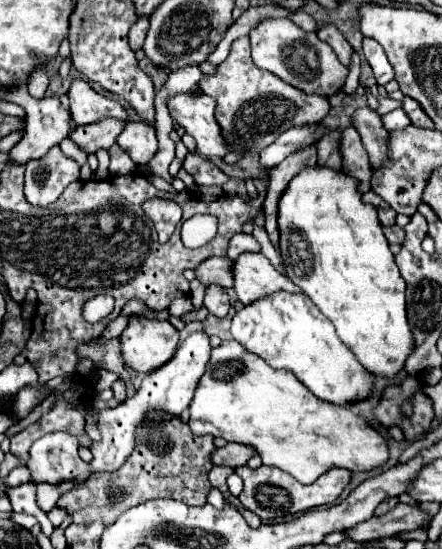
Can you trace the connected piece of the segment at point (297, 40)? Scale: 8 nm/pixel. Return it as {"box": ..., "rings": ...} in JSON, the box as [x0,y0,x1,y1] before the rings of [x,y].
{"box":[249,18,347,98],"rings":[[[273,18],[263,20],[255,30],[249,32],[251,38],[251,56],[253,62],[279,76],[283,82],[307,92],[331,98],[339,92],[347,80],[347,68],[339,62],[333,48],[319,40],[315,32],[305,32],[295,26],[289,18]]]}

